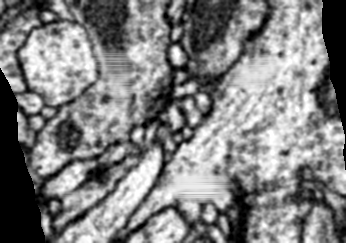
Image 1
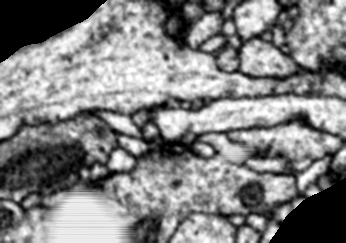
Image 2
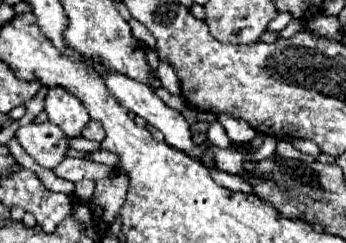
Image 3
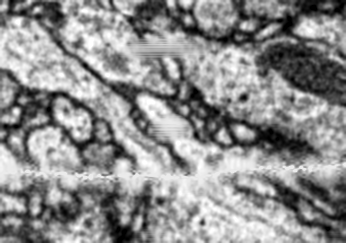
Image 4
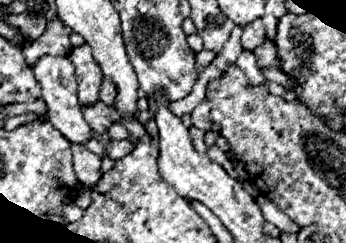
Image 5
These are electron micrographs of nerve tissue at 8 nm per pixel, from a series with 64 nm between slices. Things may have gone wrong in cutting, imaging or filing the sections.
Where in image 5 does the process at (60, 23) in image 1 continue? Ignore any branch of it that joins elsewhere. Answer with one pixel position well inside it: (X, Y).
(268, 58)

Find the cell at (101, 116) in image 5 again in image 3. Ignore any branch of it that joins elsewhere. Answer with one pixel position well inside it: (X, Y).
(81, 145)

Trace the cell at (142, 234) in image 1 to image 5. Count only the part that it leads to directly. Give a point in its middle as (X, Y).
(89, 76)

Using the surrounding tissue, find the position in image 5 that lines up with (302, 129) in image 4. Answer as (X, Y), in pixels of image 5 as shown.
(281, 188)

